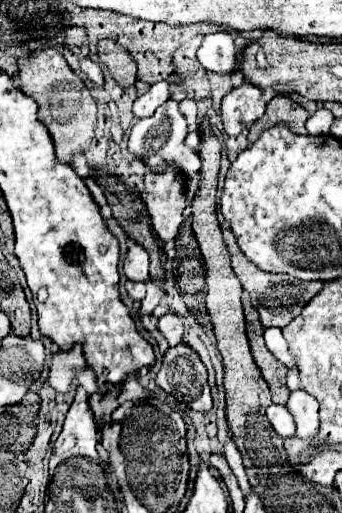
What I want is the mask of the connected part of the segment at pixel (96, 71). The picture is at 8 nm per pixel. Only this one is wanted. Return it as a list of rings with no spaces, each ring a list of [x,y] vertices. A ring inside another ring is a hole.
[[[83,59],[81,61],[81,69],[87,73],[87,77],[95,83],[95,85],[103,85],[105,83],[105,77],[101,73],[101,67],[97,63],[93,63],[91,59]]]

